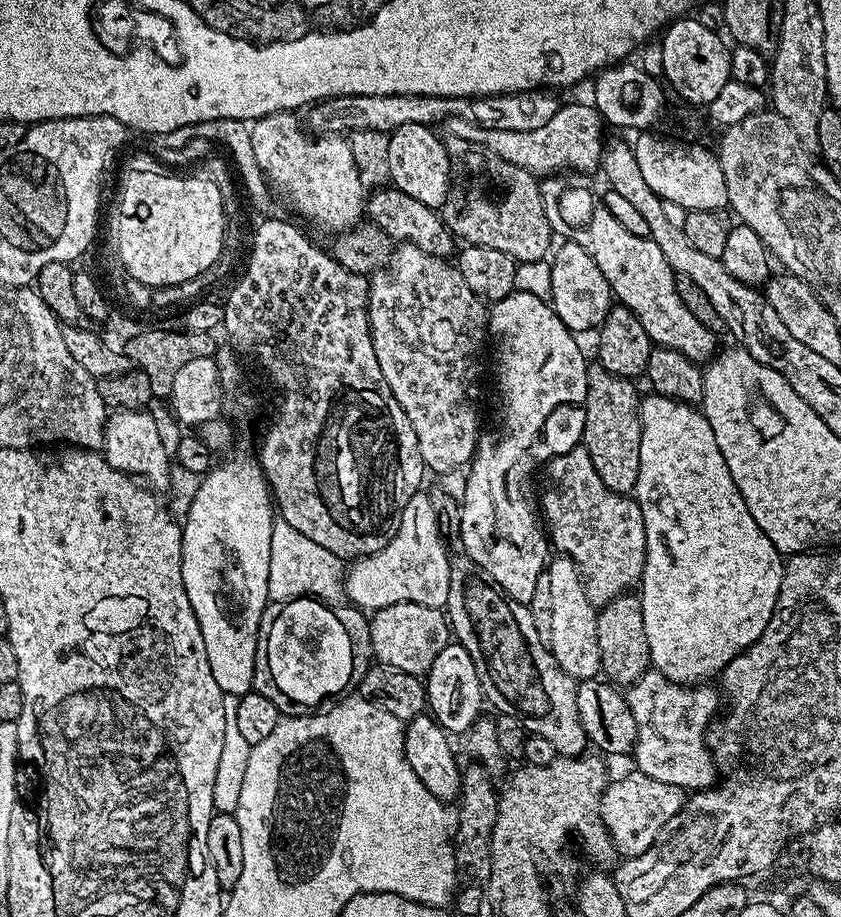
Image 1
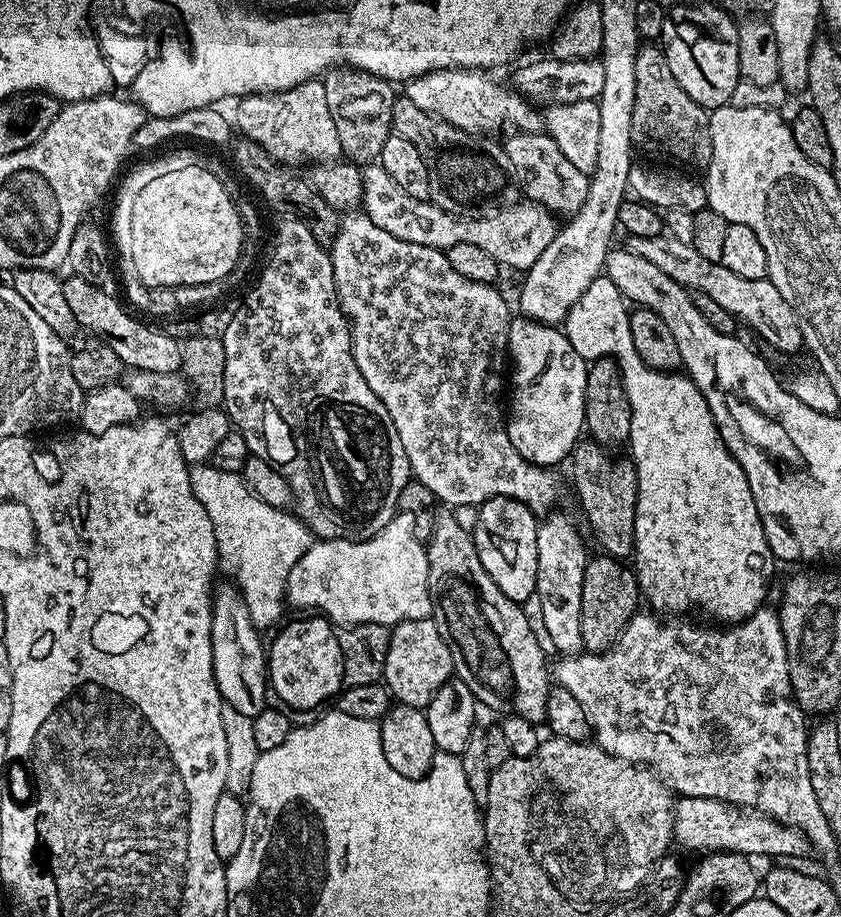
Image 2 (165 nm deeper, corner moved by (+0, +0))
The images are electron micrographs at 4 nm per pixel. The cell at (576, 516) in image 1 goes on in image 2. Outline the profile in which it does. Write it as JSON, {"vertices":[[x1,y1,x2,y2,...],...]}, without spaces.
{"vertices":[[352,210,341,219,340,229,330,245,332,269,334,270,334,282,336,283,336,296,340,300,340,309,344,315,350,318,350,331,352,333,352,353,354,362,366,378,366,386,378,394,382,406,390,414,394,422,394,430,398,430,398,438,402,438,402,450,406,450,406,458,412,467,412,476,420,480,436,496,441,505,448,504,452,508,458,506,470,506,485,504,495,496,509,496,511,500,522,502,538,518,543,518,557,507,560,500,560,480,555,476,553,469,541,466,533,462,529,457,518,454,508,437,507,427,499,424,500,408,496,403,500,400,500,391,506,388,506,361,508,355,508,304,504,296,496,286,491,284,479,284,470,278,458,274,454,267,450,266,445,253,430,246,415,245,414,242,404,242,394,238,376,226,368,216,360,210]]}

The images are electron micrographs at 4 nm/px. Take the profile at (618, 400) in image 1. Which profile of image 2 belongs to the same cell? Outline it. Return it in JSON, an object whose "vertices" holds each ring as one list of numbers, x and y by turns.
{"vertices":[[591,438,581,439,570,456,572,480,576,483,577,494,580,495,580,508,592,526,597,542,604,547,601,549,609,556,628,558,633,555,636,547,636,466,631,459,615,460,608,452,611,451,605,445,598,444]]}

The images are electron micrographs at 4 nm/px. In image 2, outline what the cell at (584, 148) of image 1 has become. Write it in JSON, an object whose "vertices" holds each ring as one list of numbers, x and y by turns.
{"vertices":[[443,68,412,77,403,85,402,92,418,110,426,110,426,114,437,116,439,120,450,122,450,126,475,136,496,134,492,132,500,132,503,128,537,131,542,118,538,112,532,112,533,105,509,87,495,84,488,76,491,75,475,68]]}

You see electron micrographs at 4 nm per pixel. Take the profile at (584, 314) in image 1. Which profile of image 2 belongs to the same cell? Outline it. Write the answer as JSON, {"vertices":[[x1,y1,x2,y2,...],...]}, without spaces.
{"vertices":[[601,274,596,280,590,282,590,286,586,288,585,293,574,302,573,308,570,309,568,316,563,320,562,331,564,337,570,342,570,346,574,346,574,350,578,350,578,354,583,360,591,362,611,358,615,360,620,368,620,377,624,383,626,398,630,402,630,410,632,411,630,414,628,444,630,449,632,448,630,459,636,466,636,481,638,482,636,521,634,522,634,538,636,539,634,571,636,580,640,584,643,599,647,603,649,600,653,604,651,607,657,613,676,614,679,613,676,612,679,608,701,608,706,615,713,616,716,619,713,621,719,622,721,625,738,624,740,621,745,620,747,616,756,613,767,601,764,599,768,596,768,583,772,580,772,564,774,565,774,557,770,546,766,542,766,534,760,521,758,506,754,502,754,494,750,494,750,482,746,482,746,474,742,470,742,466,722,442,718,426,710,414,710,406,706,406,706,398,702,398,702,390,698,390,698,386,688,375,677,374,675,371,660,372,658,369,651,369,638,356,638,351,634,348,634,342,631,341,629,313,629,305,625,301,624,295,618,290,618,286,614,286,611,275]]}

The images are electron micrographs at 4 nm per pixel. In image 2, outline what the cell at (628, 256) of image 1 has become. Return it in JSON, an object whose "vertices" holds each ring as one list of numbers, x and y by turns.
{"vertices":[[520,130,507,136,510,137,506,142,503,141,502,147,511,162,519,191,533,204,541,204,553,214,560,214,564,208,565,217,573,217,586,200,590,176,578,170,566,155,562,154,554,138,543,131]]}

